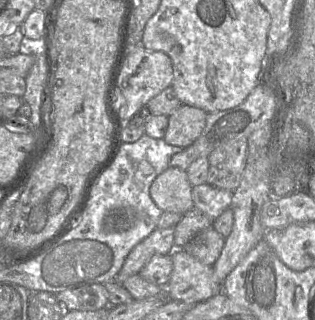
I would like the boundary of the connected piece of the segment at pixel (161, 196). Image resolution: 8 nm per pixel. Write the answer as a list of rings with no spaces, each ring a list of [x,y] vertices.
[[[169,167],[150,187],[151,198],[163,212],[182,215],[194,207],[192,192],[187,172],[176,167]]]

